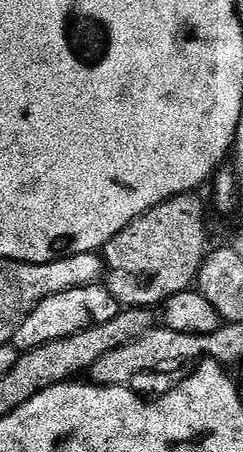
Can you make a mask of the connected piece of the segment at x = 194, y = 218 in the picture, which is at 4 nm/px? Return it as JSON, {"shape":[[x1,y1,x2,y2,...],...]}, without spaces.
{"shape":[[198,193,179,194,168,202,157,204,148,214,142,214,124,226,101,251,105,263,105,285,123,308,159,308,177,292,185,292,196,285,199,269,209,253,207,246,207,210]]}

